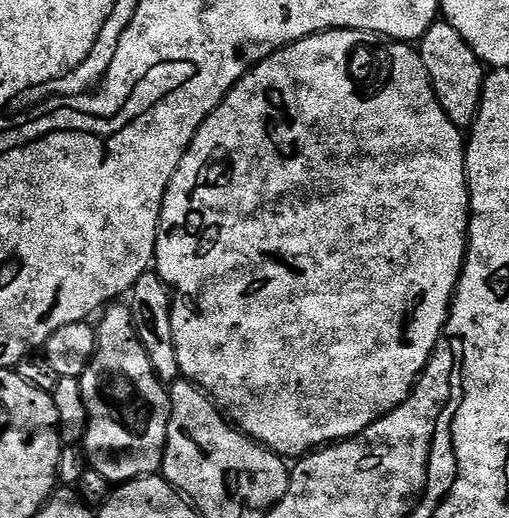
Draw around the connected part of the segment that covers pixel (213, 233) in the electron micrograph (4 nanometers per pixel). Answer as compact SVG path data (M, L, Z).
M329 29L327 33L313 33L311 37L285 45L283 49L278 49L268 59L255 65L249 73L244 74L234 84L230 94L212 110L206 122L198 129L192 143L186 148L184 159L180 159L180 167L176 167L176 175L172 175L170 186L164 195L162 214L158 220L158 242L154 248L154 265L159 279L170 288L172 294L172 343L176 343L176 359L180 359L180 374L185 380L198 386L237 428L283 459L301 459L323 446L347 441L348 438L364 432L369 425L376 423L384 415L391 413L398 405L405 403L413 393L418 378L422 376L439 339L442 338L442 329L450 316L450 303L454 300L454 290L457 289L458 279L462 276L462 264L466 261L469 232L470 189L466 186L464 133L455 127L448 115L444 115L444 107L440 107L436 99L430 76L422 62L421 52L413 44L383 39L372 33L361 33L359 29Z

